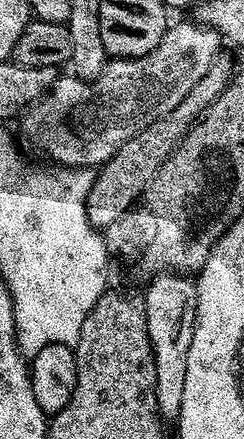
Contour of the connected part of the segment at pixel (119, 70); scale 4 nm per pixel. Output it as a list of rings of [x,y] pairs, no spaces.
[[[193,22],[193,24],[171,23],[169,27],[167,27],[162,41],[159,42],[148,54],[136,56],[134,58],[124,58],[123,60],[117,58],[107,59],[104,70],[95,80],[80,80],[74,78],[71,79],[72,82],[67,88],[62,85],[62,82],[55,82],[54,85],[51,86],[49,92],[47,92],[41,100],[31,104],[29,108],[21,113],[20,121],[22,120],[22,132],[32,143],[35,144],[36,147],[39,148],[40,151],[43,152],[44,155],[47,156],[48,159],[50,159],[50,162],[53,162],[55,165],[63,168],[89,169],[93,169],[95,166],[101,166],[105,164],[107,160],[110,160],[112,156],[116,154],[116,152],[120,150],[129,139],[132,139],[138,131],[144,130],[144,128],[148,126],[149,123],[152,123],[154,119],[158,119],[162,115],[168,114],[173,107],[178,106],[179,103],[183,101],[184,96],[191,90],[192,86],[196,85],[196,82],[198,82],[200,78],[204,78],[204,74],[207,73],[213,60],[223,51],[224,46],[222,45],[224,45],[224,40],[215,29],[205,27],[198,22]]]

